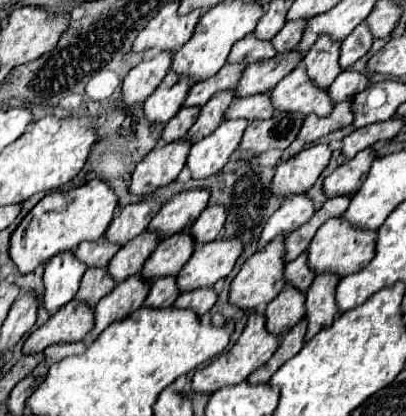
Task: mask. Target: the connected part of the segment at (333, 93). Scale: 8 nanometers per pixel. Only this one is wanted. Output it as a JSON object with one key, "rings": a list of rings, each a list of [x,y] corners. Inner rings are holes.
{"rings":[[[343,70],[335,82],[329,88],[329,98],[333,104],[343,102],[343,100],[351,100],[355,94],[359,94],[361,90],[365,90],[367,86],[367,76],[359,74],[359,72],[351,72],[351,70]]]}

